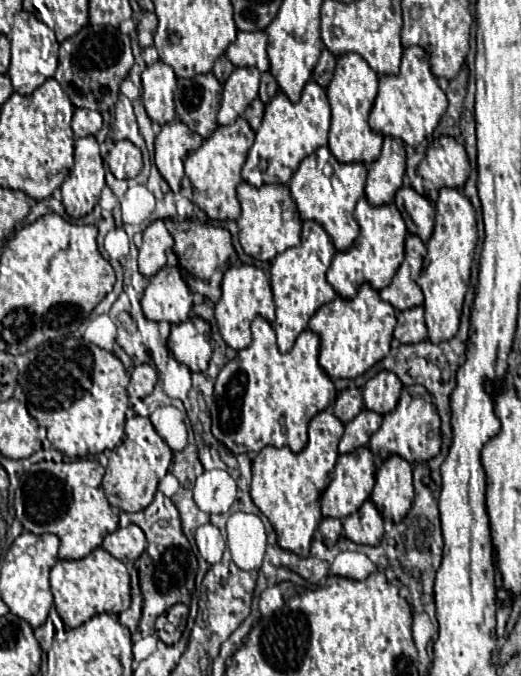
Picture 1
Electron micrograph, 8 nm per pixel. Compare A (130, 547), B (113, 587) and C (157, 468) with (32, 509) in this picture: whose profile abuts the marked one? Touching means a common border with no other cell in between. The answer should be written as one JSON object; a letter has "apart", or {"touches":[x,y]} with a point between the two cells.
{"A":{"touches":[107,534]},"B":{"touches":[82,557]},"C":{"touches":[107,498]}}

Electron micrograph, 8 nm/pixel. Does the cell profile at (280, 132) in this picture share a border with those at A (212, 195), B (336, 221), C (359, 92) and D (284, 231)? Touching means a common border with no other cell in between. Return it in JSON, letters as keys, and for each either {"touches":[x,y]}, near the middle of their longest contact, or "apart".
{"A":{"touches":[246,157]},"B":{"touches":[302,160]},"C":{"touches":[330,115]},"D":{"touches":[264,185]}}

